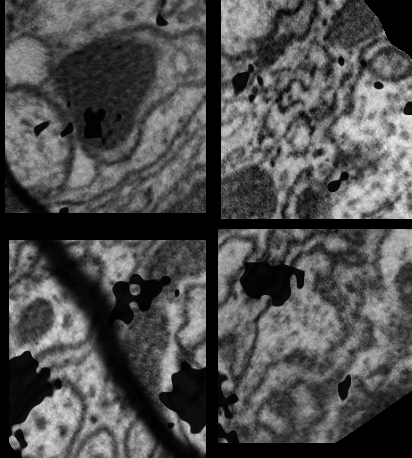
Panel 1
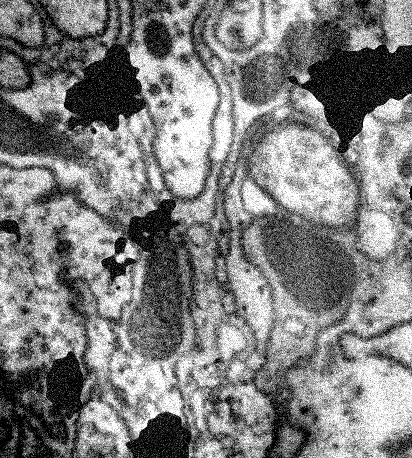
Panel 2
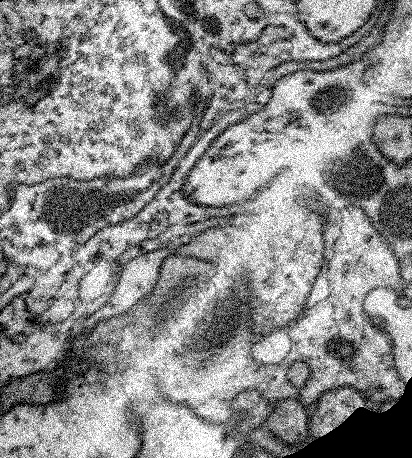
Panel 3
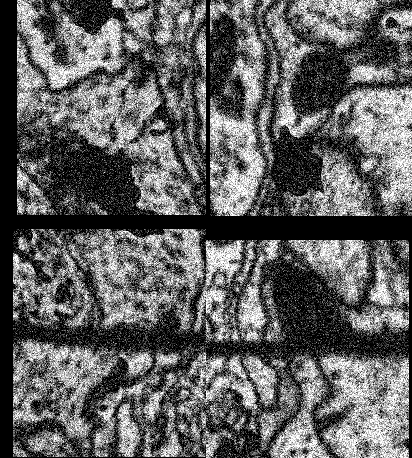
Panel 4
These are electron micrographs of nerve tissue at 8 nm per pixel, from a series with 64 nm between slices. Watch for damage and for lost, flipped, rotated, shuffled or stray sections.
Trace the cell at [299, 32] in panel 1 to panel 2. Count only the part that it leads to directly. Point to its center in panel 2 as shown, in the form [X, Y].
[289, 440]

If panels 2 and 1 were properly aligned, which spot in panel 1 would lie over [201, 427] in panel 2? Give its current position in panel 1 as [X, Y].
[305, 104]

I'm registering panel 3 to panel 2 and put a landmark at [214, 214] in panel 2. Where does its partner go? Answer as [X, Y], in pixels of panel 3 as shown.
[194, 221]

